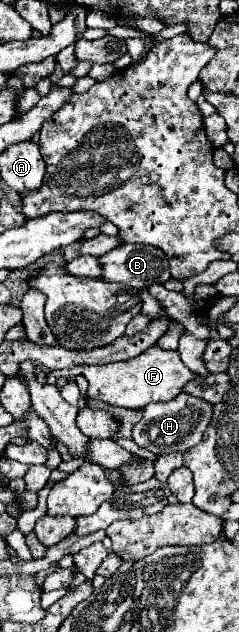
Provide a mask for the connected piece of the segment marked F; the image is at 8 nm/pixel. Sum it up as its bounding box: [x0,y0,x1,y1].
[47,345,197,409]

